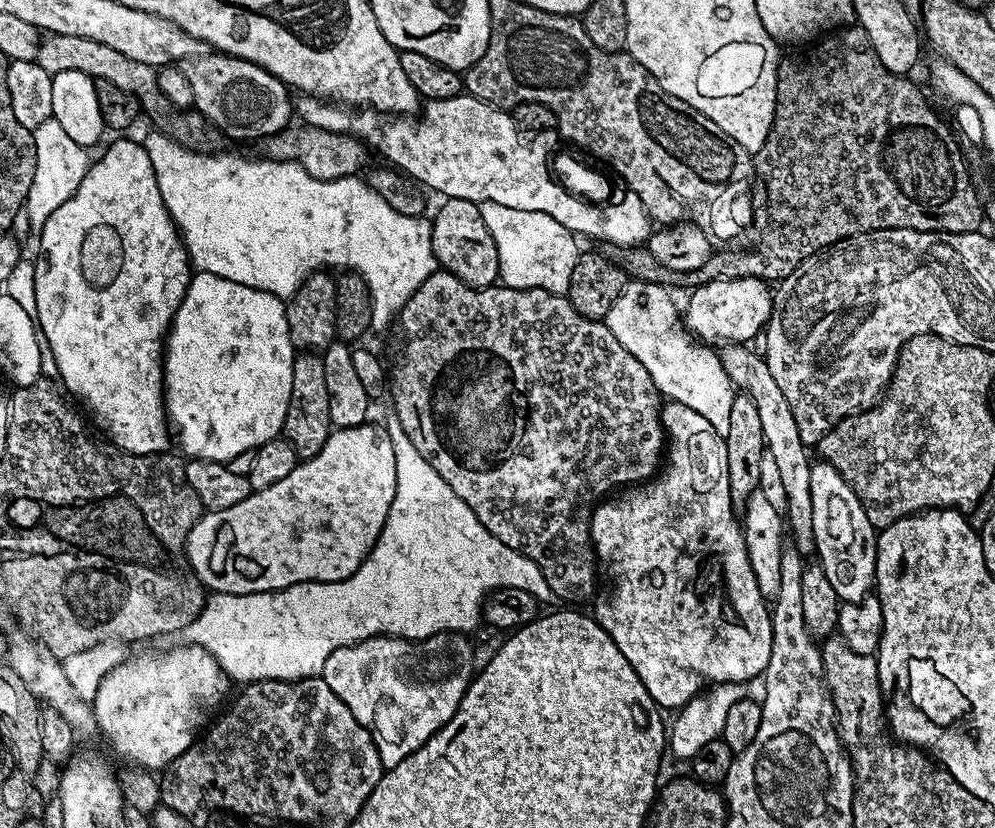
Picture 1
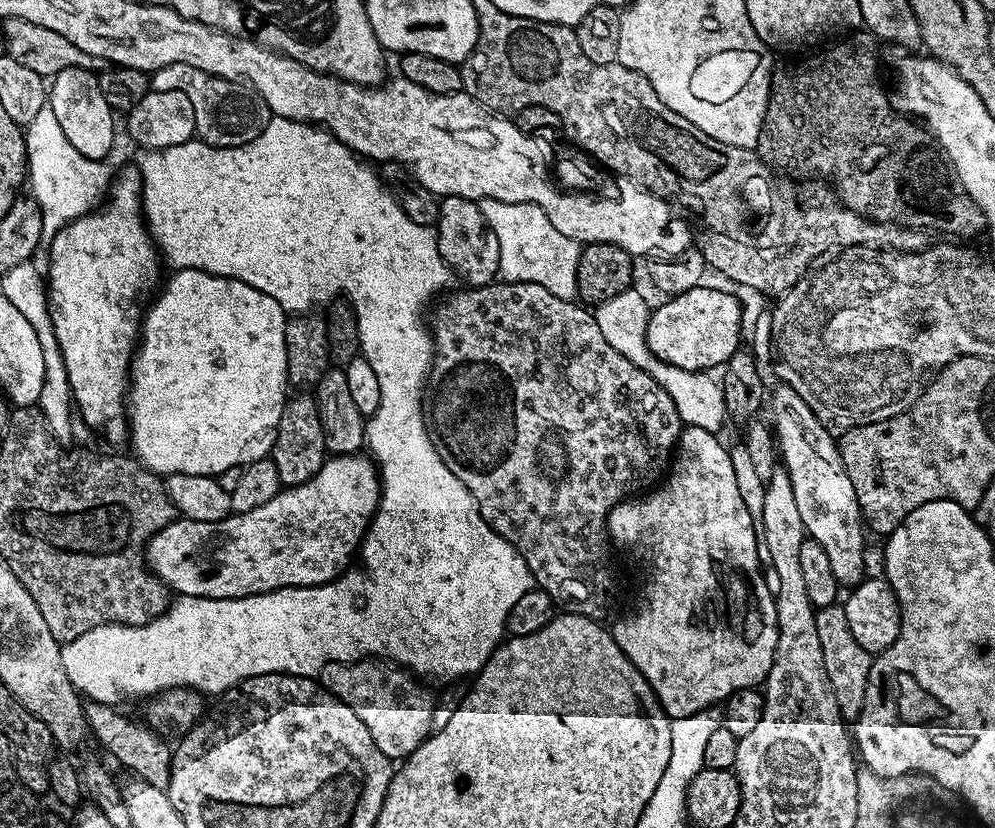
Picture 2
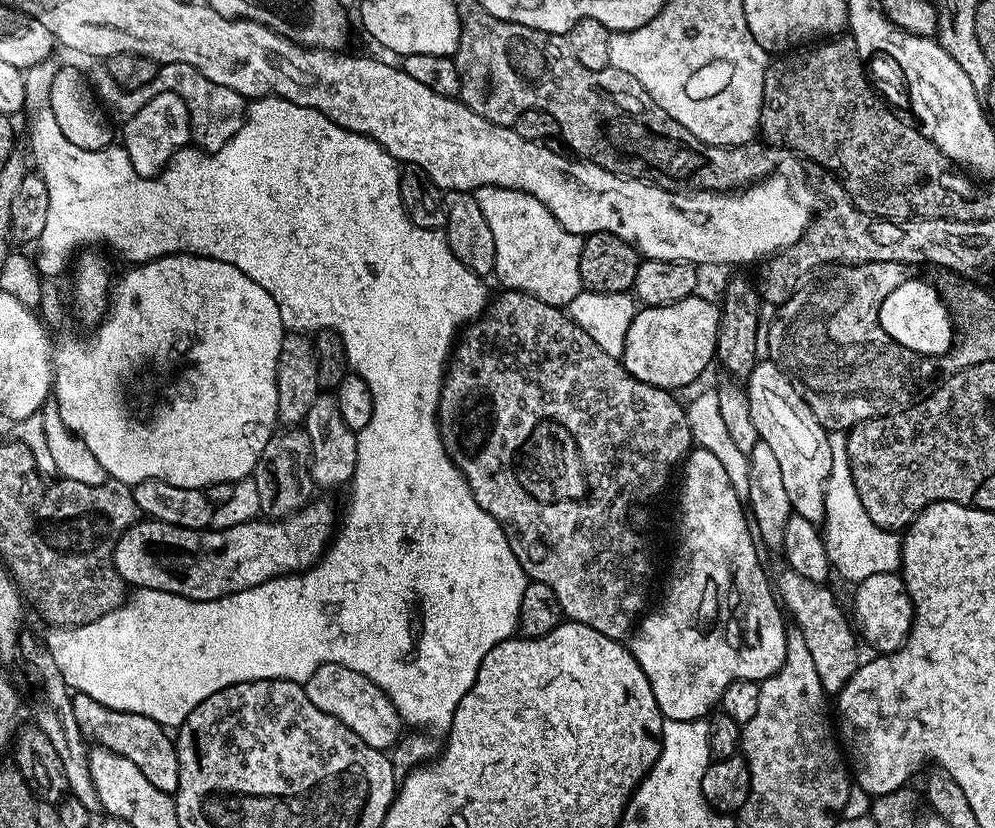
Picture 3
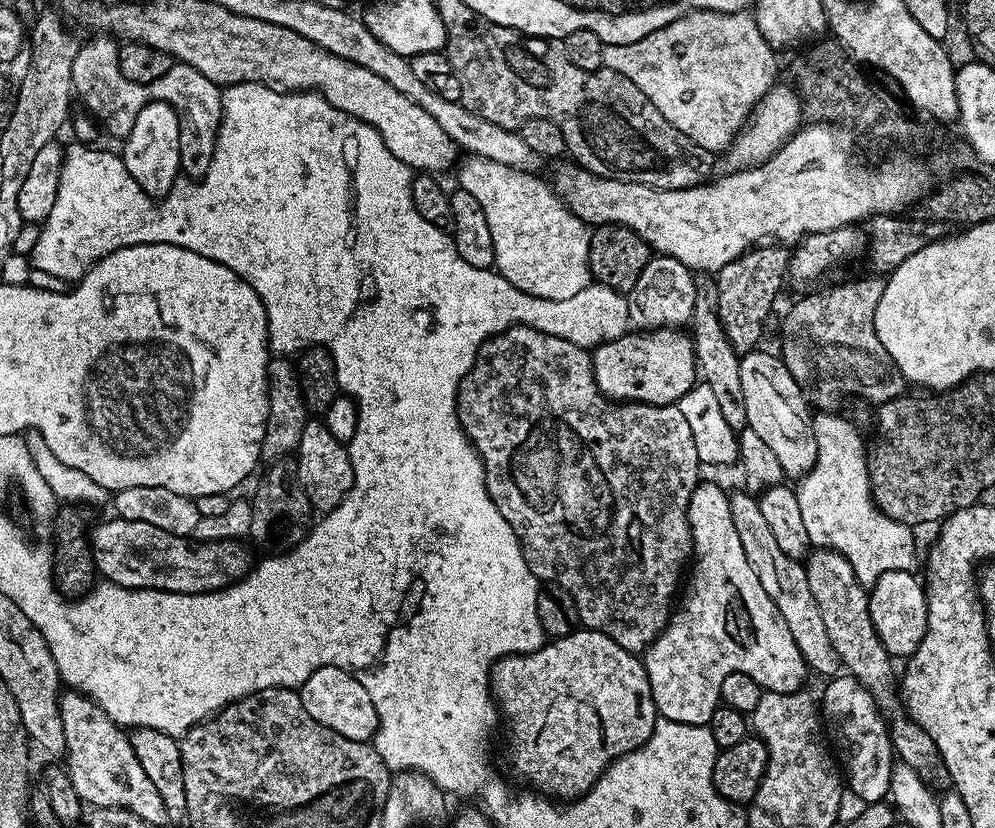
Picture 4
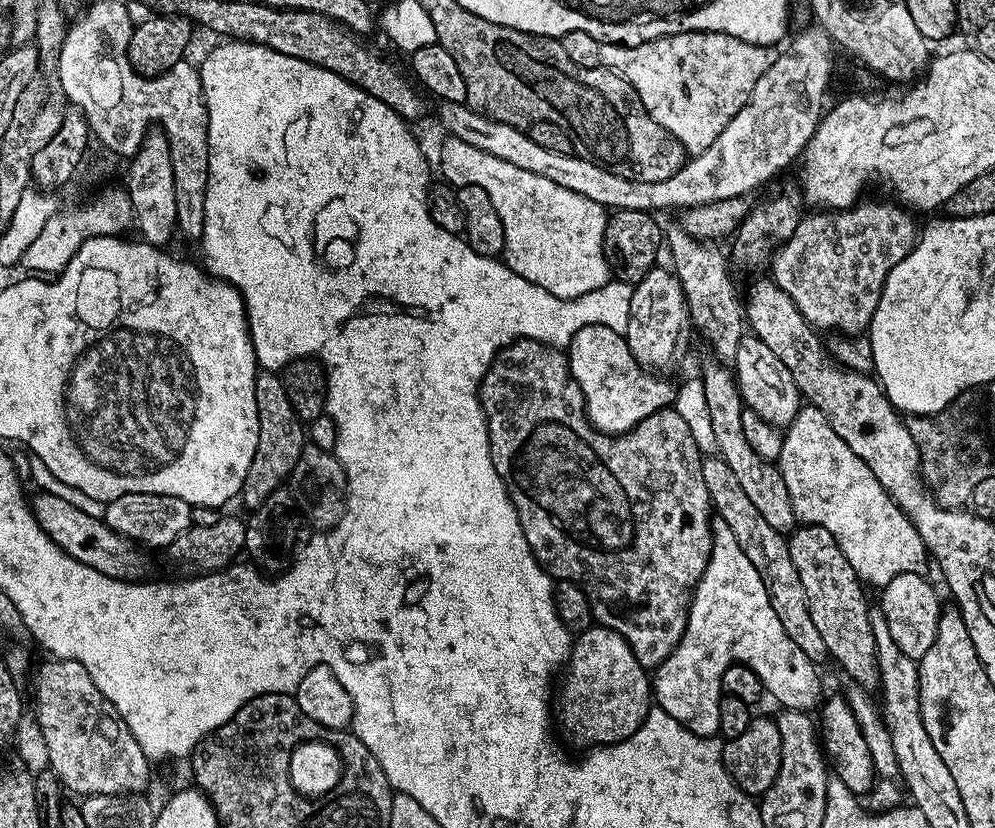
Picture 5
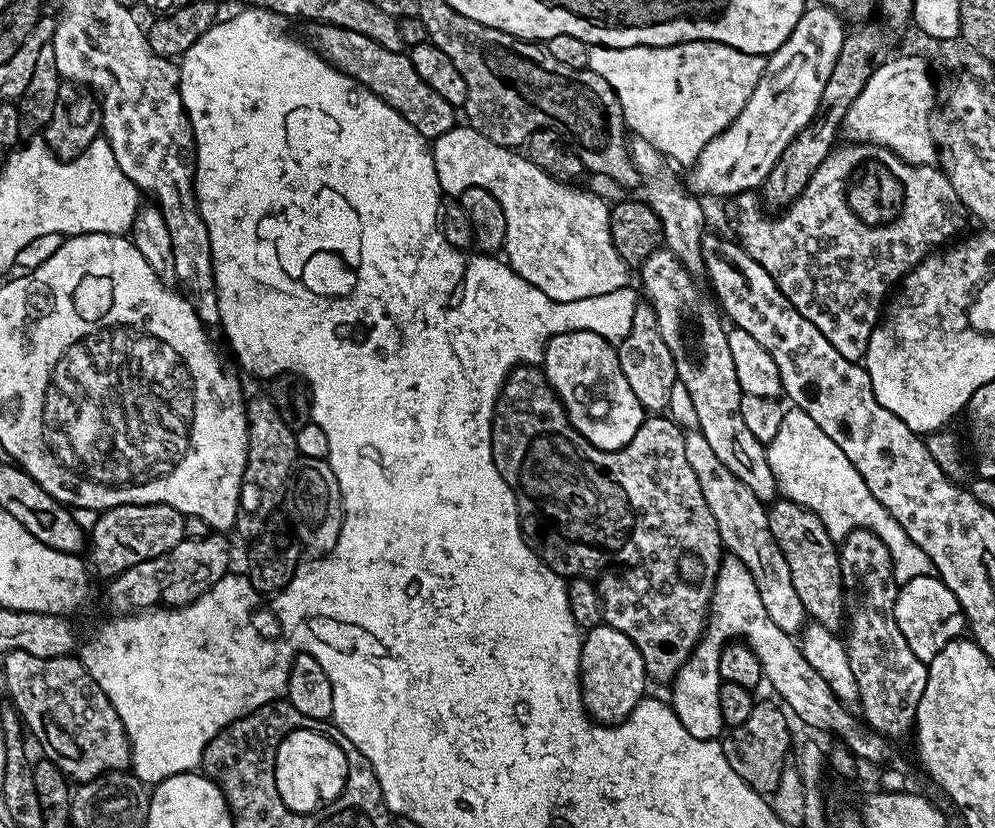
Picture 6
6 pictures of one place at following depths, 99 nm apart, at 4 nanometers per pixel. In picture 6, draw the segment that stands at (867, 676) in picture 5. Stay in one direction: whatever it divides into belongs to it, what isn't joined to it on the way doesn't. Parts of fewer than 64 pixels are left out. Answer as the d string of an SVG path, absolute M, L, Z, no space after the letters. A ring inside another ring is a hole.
M777 499L769 505L767 511L770 532L790 569L794 590L802 601L805 615L827 629L839 631L843 627L845 615L837 541L830 538L829 532L816 514L792 500Z

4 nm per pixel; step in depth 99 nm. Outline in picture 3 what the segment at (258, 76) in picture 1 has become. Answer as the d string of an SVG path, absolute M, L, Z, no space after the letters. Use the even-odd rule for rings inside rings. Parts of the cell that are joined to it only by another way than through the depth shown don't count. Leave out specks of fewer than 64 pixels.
M185 64L163 65L157 71L154 82L129 92L117 86L114 78L110 78L107 67L100 66L96 72L96 80L94 76L94 91L101 105L107 106L113 113L115 113L114 111L121 112L121 117L124 118L133 116L135 112L142 110L142 106L146 106L146 102L150 102L150 98L154 98L158 94L163 92L178 94L178 98L182 98L182 102L186 102L186 110L190 114L191 143L197 144L200 147L197 149L204 154L222 150L222 146L226 146L226 142L230 142L230 138L234 138L234 134L238 134L246 115L245 96L230 90L230 86L218 86L218 82L210 82L210 78L206 78L206 74L202 74L194 66Z

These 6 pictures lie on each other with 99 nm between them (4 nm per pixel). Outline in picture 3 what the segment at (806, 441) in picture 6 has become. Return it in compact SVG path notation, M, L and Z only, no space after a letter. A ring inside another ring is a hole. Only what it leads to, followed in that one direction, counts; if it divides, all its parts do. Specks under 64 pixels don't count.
M831 433L828 441L832 451L832 469L828 475L828 486L824 490L826 515L822 521L822 531L833 573L844 580L852 580L853 585L861 584L873 574L899 573L902 558L901 537L893 529L870 522L870 514L866 514L866 506L862 506L862 498L858 498L858 490L852 477L845 433Z

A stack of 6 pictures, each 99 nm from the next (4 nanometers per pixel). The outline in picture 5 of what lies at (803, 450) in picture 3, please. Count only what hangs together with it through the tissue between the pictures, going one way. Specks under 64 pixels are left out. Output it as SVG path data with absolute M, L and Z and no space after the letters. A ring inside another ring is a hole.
M745 334L742 342L738 342L738 354L734 361L736 384L740 388L741 401L750 410L757 412L766 422L777 426L791 424L796 411L802 406L800 391L796 389L794 378L786 366L782 366L782 358L766 346L757 336Z

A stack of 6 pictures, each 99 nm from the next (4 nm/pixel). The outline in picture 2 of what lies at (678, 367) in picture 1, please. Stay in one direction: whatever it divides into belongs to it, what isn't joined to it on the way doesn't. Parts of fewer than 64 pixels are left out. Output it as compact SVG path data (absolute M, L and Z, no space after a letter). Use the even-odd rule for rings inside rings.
M635 287L628 288L595 309L594 315L598 322L598 330L602 330L602 338L606 338L606 342L610 342L610 346L614 346L614 350L618 350L622 358L630 358L634 366L638 366L643 372L649 372L663 386L666 394L674 398L674 406L685 425L717 433L720 430L721 420L723 422L726 416L724 395L719 383L715 379L712 381L707 371L687 372L665 364L663 360L657 360L652 355L644 337L650 315L650 304L644 301L642 293L636 291Z

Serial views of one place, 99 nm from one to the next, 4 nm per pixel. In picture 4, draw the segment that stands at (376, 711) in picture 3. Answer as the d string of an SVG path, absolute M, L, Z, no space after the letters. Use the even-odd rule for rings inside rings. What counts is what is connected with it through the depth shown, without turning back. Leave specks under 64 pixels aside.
M322 666L314 670L310 678L306 678L306 682L300 685L298 691L302 698L302 706L306 706L306 711L310 718L314 718L314 722L330 726L330 730L342 734L342 738L368 742L375 737L380 719L374 710L374 702L370 694L366 694L366 686L355 680L350 672L338 666Z

